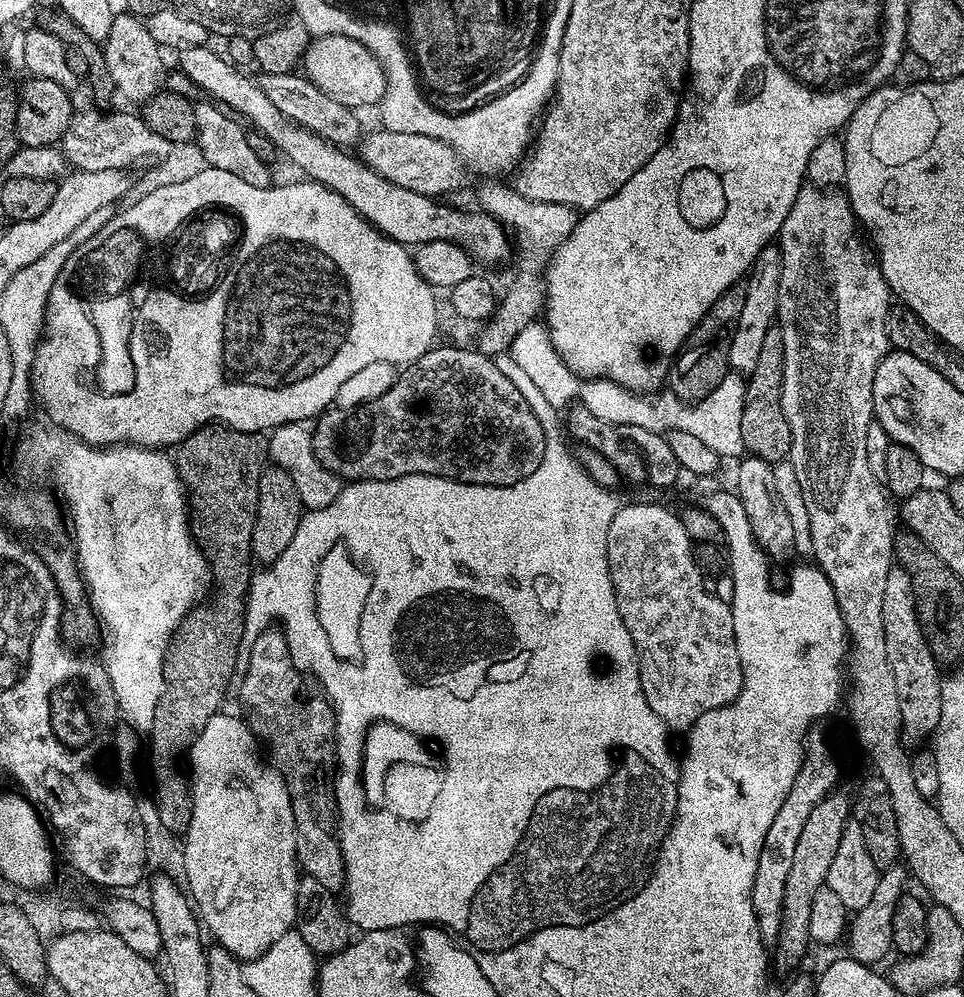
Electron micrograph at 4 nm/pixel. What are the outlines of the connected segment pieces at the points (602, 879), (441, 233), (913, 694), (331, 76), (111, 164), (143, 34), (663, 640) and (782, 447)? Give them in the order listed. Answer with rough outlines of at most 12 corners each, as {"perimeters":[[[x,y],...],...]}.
{"perimeters":[[[632,754],[536,797],[476,891],[495,954],[648,882],[676,786]],[[208,46],[179,71],[405,246],[439,240],[477,265],[507,258],[495,215],[394,186],[359,155],[286,118]],[[886,574],[882,630],[903,739],[942,718],[942,668],[920,629],[912,579]],[[354,36],[309,43],[303,71],[353,110],[379,105],[389,77]],[[75,111],[62,151],[75,169],[127,169],[169,141],[139,113]],[[113,15],[102,41],[110,84],[128,100],[161,91],[160,45],[139,15]],[[621,503],[616,612],[673,733],[734,703],[732,605],[679,515]],[[766,330],[747,373],[742,442],[773,466],[787,461],[784,339]]]}

